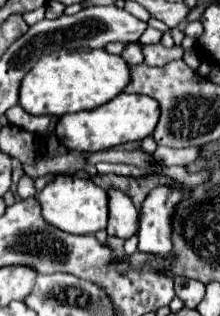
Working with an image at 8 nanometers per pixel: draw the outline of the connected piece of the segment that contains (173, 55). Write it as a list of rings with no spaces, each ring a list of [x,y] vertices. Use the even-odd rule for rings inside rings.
[[[136,40],[136,44],[142,48],[144,64],[148,64],[148,66],[162,66],[162,64],[166,64],[170,60],[182,58],[182,54],[184,54],[182,46],[164,48],[162,44],[142,44],[140,40]]]

